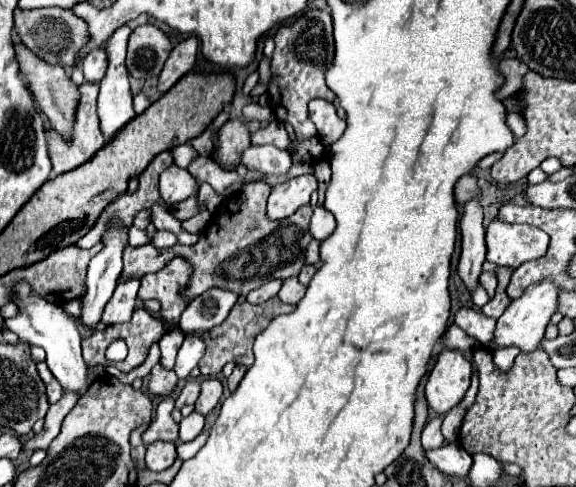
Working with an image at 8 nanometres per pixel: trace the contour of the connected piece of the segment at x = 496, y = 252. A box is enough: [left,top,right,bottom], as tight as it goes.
[486,219,548,269]

